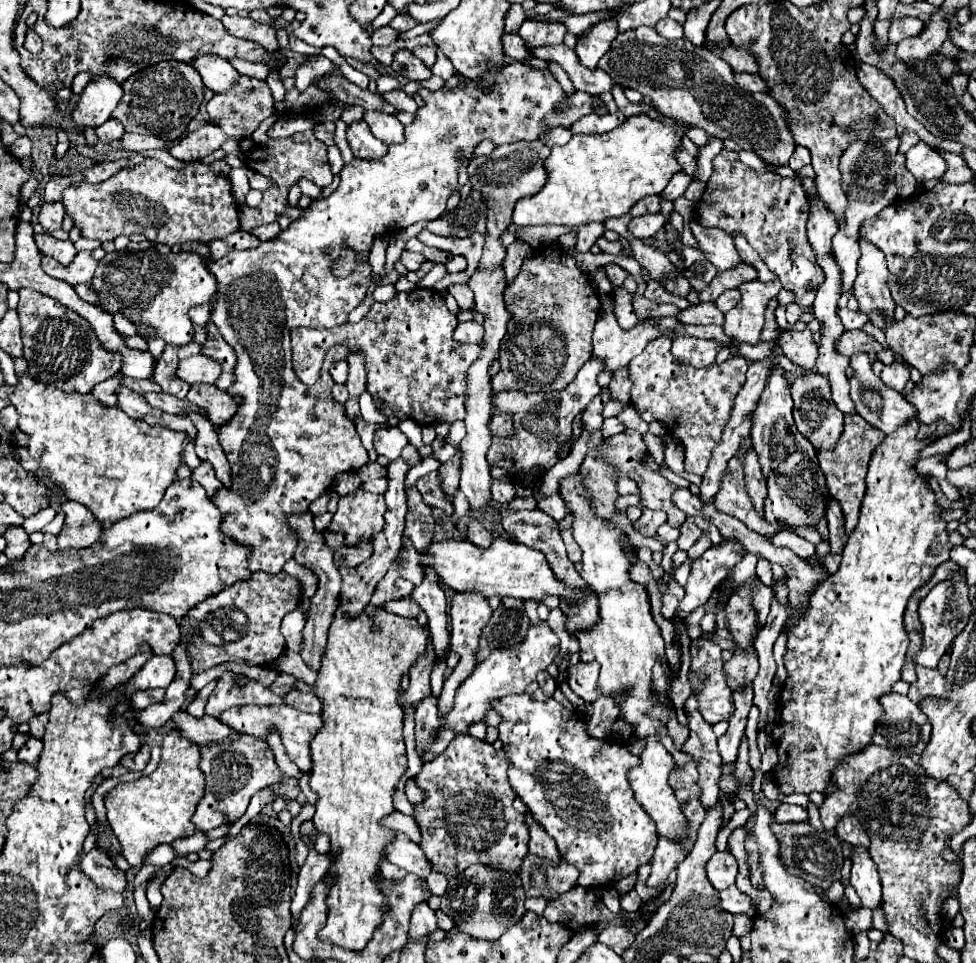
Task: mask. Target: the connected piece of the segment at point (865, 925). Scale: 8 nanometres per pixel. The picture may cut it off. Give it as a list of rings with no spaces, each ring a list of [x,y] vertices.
[[[866,908],[851,910],[845,916],[845,927],[851,934],[857,934],[862,931],[867,931],[871,928],[872,911]]]

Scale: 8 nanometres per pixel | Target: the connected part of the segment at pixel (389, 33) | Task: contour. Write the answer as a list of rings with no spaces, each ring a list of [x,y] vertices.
[[[380,27],[380,29],[376,29],[374,31],[374,35],[372,35],[372,43],[376,46],[388,46],[392,41],[396,41],[398,39],[398,31],[394,31],[392,27]]]

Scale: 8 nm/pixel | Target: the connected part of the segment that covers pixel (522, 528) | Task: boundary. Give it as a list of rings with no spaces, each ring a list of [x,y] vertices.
[[[500,509],[500,523],[504,527],[504,531],[514,537],[514,541],[530,547],[530,549],[536,549],[540,553],[546,555],[546,559],[552,563],[552,571],[556,571],[556,577],[568,585],[574,585],[574,587],[584,587],[584,579],[580,577],[580,573],[574,569],[574,563],[568,559],[568,553],[566,553],[566,547],[564,547],[564,541],[560,537],[560,531],[558,531],[558,523],[548,517],[546,513],[542,513],[540,509],[534,509],[534,511],[512,511],[512,509]]]

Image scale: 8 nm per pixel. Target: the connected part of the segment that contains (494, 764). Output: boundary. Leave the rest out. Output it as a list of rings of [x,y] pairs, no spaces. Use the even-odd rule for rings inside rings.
[[[468,733],[456,735],[450,745],[416,775],[426,791],[426,801],[416,807],[414,819],[422,829],[420,847],[434,871],[448,877],[460,875],[474,863],[486,863],[504,871],[518,871],[528,853],[528,827],[524,815],[512,807],[516,793],[506,775],[508,759],[488,741]]]

